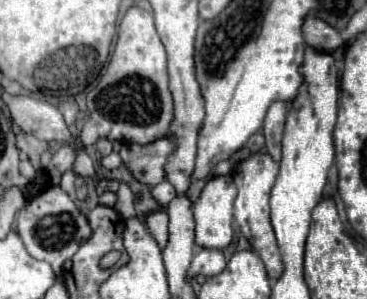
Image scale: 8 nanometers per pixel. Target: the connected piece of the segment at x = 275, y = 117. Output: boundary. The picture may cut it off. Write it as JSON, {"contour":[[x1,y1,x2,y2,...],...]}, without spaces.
{"contour":[[273,102,269,106,269,112,265,116,263,124,263,134,267,140,267,152,273,156,273,160,281,160,281,138,283,138,283,128,285,128,285,118,287,118,287,102]]}

